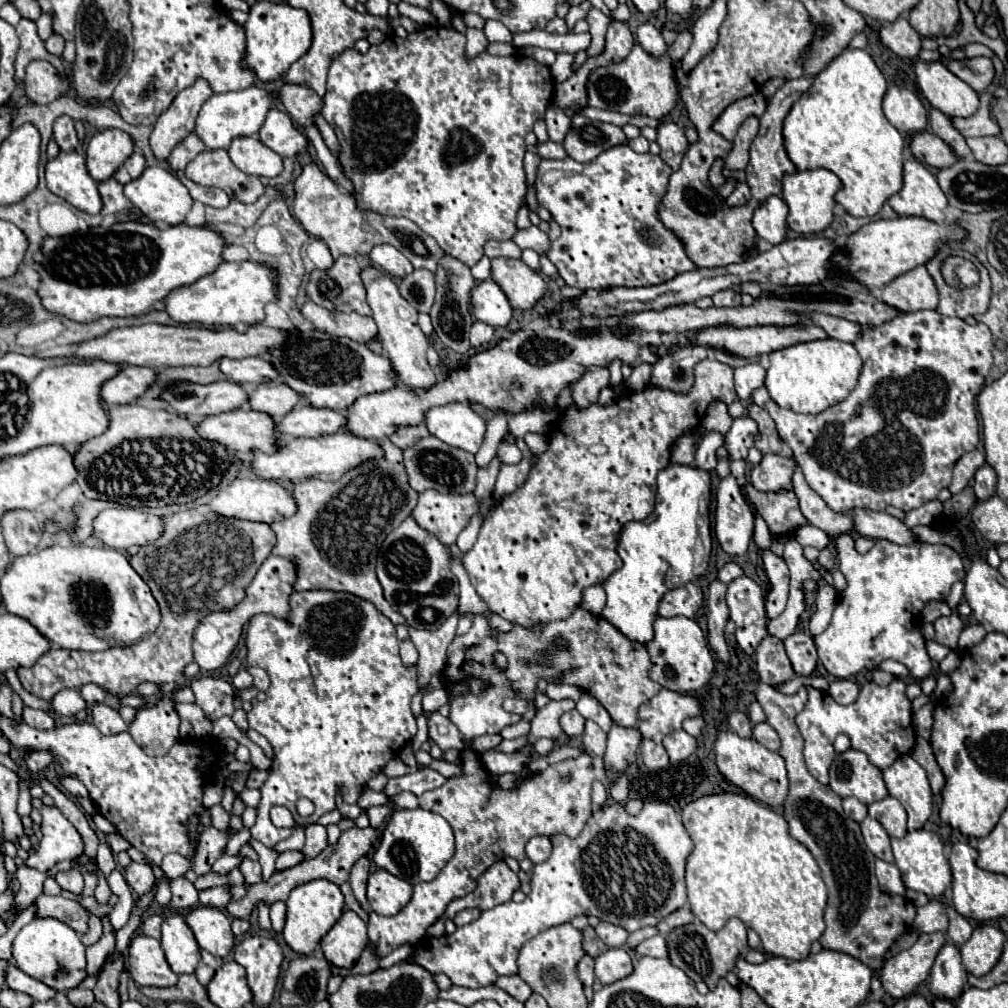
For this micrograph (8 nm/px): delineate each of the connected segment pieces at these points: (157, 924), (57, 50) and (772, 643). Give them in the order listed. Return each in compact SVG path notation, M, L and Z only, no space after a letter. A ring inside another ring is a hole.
M158 915L148 917L144 923L142 923L142 933L145 934L145 936L155 938L155 940L161 940L162 922L163 919Z
M53 34L53 36L51 36L47 42L45 42L47 52L49 52L49 54L53 54L53 56L57 56L57 58L61 58L63 46L65 46L65 42L63 42L63 38L59 38L57 34Z
M765 636L761 640L761 644L757 646L755 658L757 658L759 678L765 684L777 686L777 684L783 684L783 682L795 678L795 672L791 670L791 662L787 658L783 640L779 640L775 636Z

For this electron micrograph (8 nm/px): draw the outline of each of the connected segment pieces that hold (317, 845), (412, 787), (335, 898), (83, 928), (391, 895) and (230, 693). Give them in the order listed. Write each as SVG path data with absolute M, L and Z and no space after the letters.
M309 824L305 828L305 846L303 846L303 854L307 858L313 858L315 854L319 854L319 850L323 850L323 846L327 846L327 830L321 824Z
M419 768L417 772L411 772L411 774L405 774L405 776L399 776L399 778L389 778L385 788L383 788L383 794L395 796L403 790L409 790L415 796L421 796L423 792L435 790L435 788L443 786L445 782L447 782L447 778L441 776L437 770Z
M311 880L291 890L287 898L287 922L283 928L283 940L297 954L311 954L319 940L331 930L331 926L343 914L343 894L337 884L327 880Z
M41 894L35 900L37 918L55 918L65 922L69 928L73 928L79 936L87 932L87 910L79 906L75 900L65 900L63 896L47 896Z
M375 870L367 882L367 902L381 916L397 914L413 894L413 886L387 870Z
M197 678L191 682L191 690L195 692L195 704L203 708L203 712L217 720L221 716L231 716L235 710L235 688L223 678Z

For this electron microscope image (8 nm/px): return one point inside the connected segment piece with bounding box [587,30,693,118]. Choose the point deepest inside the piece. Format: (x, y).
(640, 85)

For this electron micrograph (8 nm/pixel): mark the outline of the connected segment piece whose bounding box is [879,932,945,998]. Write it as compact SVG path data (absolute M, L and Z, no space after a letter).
M941 932L921 934L911 948L887 958L879 970L879 980L885 992L893 998L905 998L913 994L915 988L929 976L933 960L943 944L945 936Z

